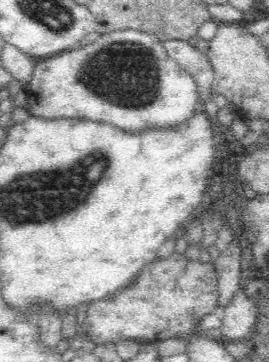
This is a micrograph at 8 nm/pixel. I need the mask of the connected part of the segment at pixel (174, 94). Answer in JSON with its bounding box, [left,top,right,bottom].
[26,30,202,134]

